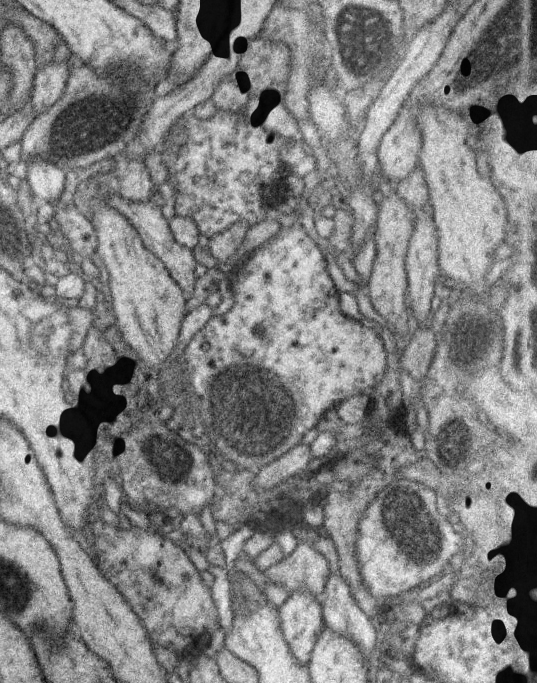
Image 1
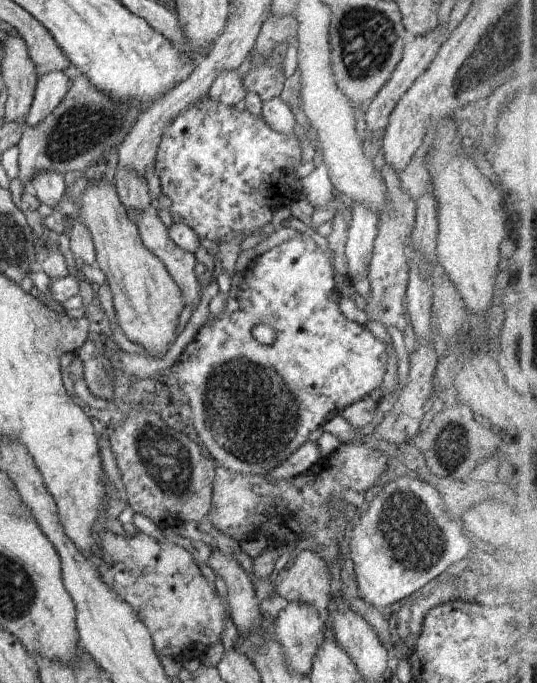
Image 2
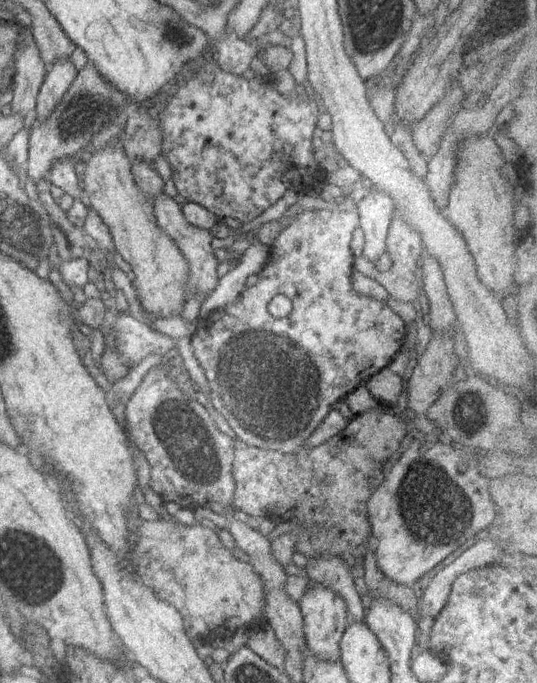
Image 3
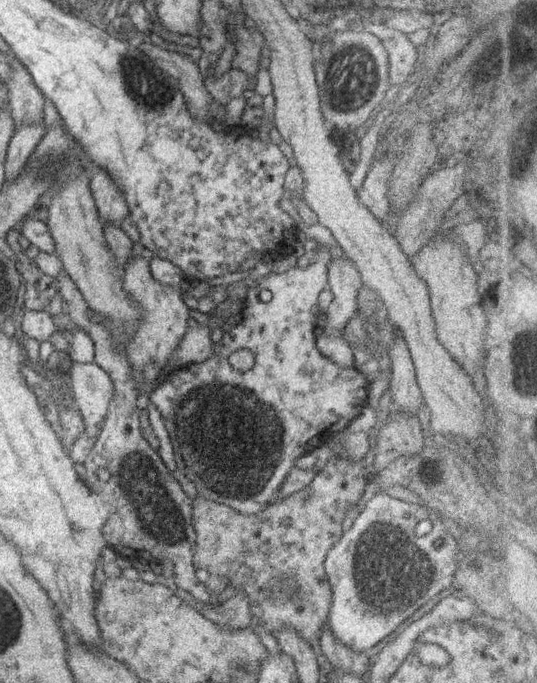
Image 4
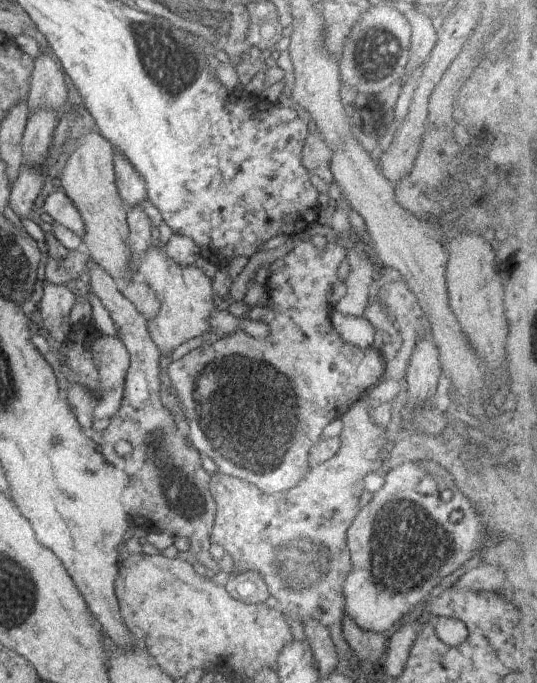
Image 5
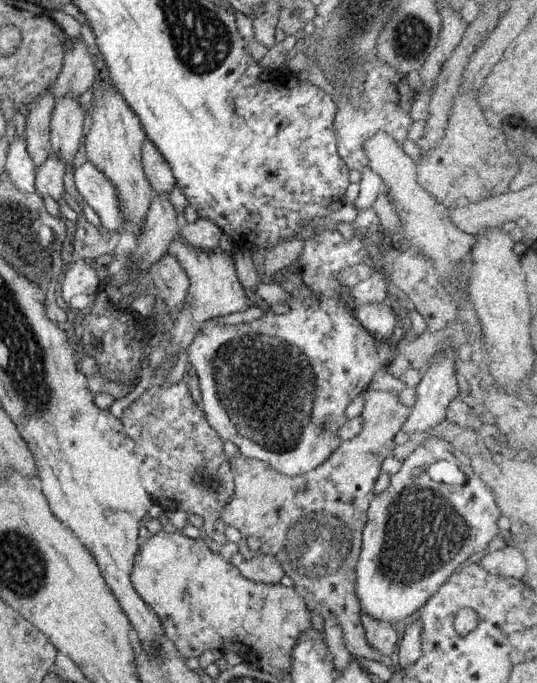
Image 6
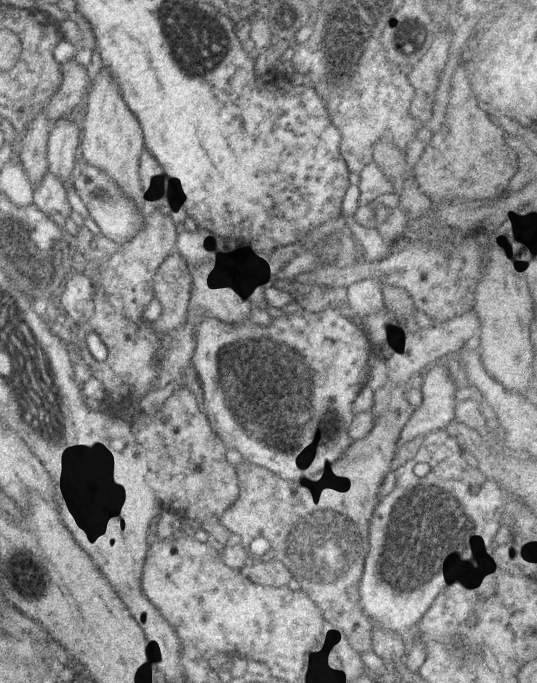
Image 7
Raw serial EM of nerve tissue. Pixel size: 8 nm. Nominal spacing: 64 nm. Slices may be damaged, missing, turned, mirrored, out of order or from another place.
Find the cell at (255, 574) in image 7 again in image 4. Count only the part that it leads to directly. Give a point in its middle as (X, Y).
(235, 614)

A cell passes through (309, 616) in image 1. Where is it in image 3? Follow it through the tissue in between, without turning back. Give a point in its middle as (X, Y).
(325, 615)

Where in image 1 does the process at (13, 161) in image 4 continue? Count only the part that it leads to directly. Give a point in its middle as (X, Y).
(50, 79)

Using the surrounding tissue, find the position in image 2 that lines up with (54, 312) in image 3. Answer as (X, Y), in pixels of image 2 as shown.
(38, 332)

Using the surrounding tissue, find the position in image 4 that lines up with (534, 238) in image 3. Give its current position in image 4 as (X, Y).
(500, 301)

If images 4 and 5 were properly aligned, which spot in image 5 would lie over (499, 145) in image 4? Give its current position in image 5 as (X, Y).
(519, 118)

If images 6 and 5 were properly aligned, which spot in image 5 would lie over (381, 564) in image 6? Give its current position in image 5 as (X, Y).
(365, 582)

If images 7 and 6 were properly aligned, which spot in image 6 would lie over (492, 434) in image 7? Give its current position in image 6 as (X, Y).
(487, 437)

